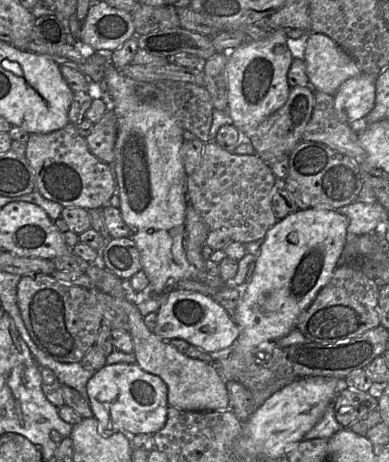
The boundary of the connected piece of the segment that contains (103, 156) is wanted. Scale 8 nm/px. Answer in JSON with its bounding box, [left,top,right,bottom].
[85,110,117,164]

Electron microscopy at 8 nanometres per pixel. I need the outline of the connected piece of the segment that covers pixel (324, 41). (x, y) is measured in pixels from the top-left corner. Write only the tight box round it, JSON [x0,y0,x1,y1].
[303,33,362,96]

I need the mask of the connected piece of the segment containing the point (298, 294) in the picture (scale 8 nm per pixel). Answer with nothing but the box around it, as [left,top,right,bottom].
[230,208,348,364]

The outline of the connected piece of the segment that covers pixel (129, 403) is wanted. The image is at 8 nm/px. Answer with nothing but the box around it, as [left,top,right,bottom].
[87,363,167,436]

